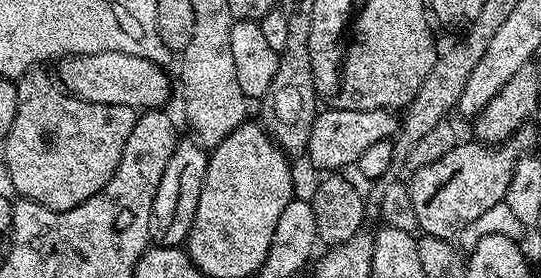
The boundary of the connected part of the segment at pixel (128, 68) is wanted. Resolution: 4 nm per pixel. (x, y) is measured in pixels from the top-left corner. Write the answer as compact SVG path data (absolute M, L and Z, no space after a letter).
M92 52L64 57L57 66L55 76L60 87L69 95L78 96L80 100L111 106L131 106L134 110L157 110L169 100L169 76L164 72L166 69L151 62L146 56Z

